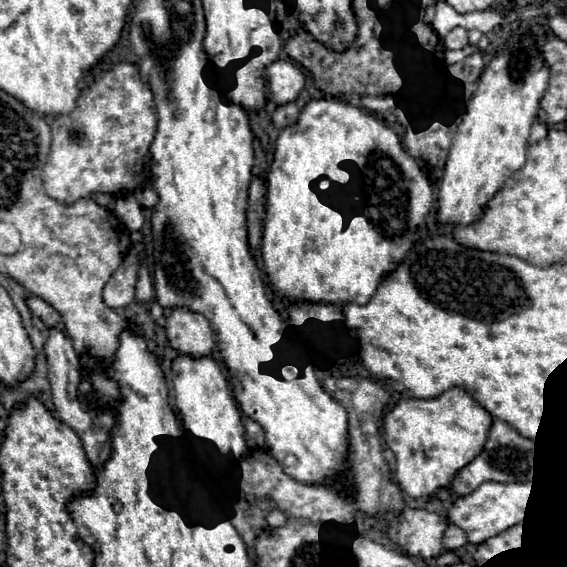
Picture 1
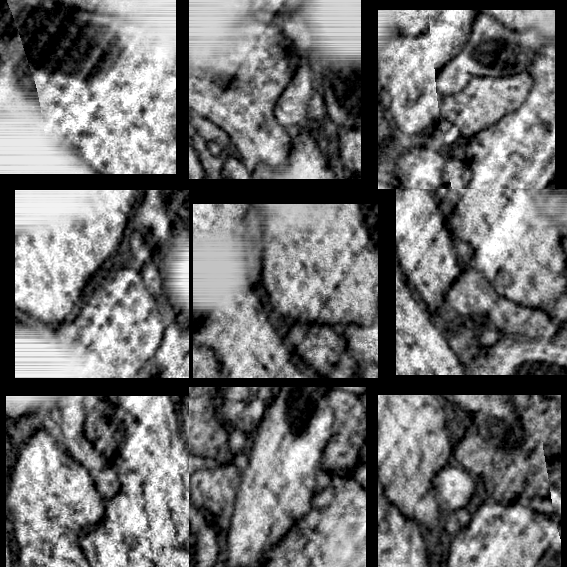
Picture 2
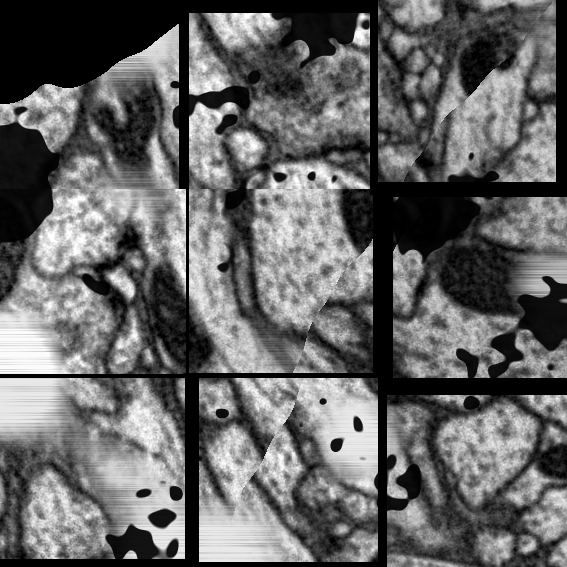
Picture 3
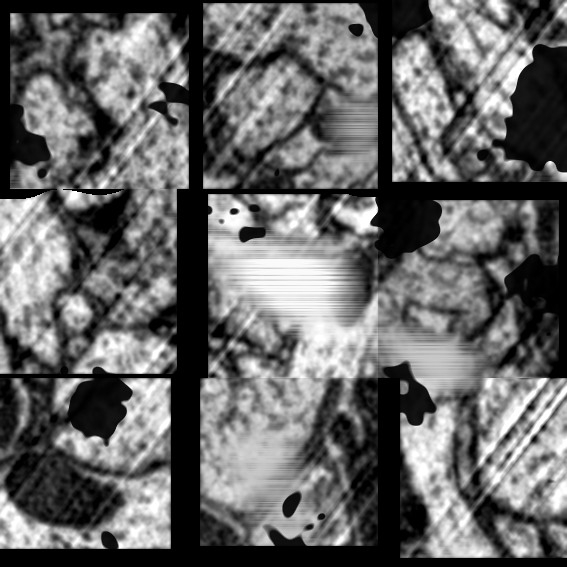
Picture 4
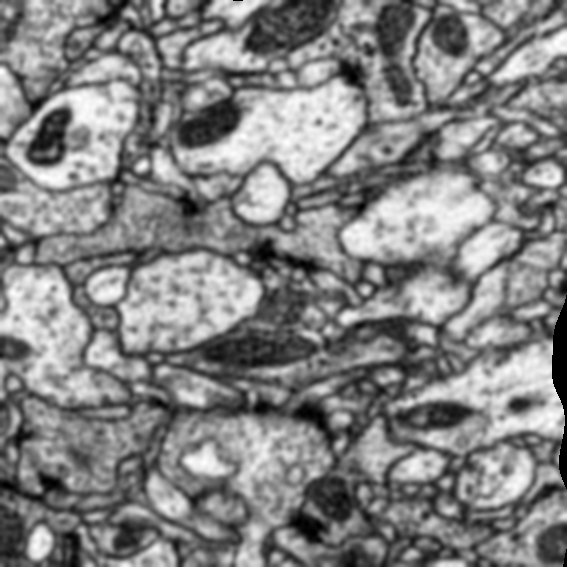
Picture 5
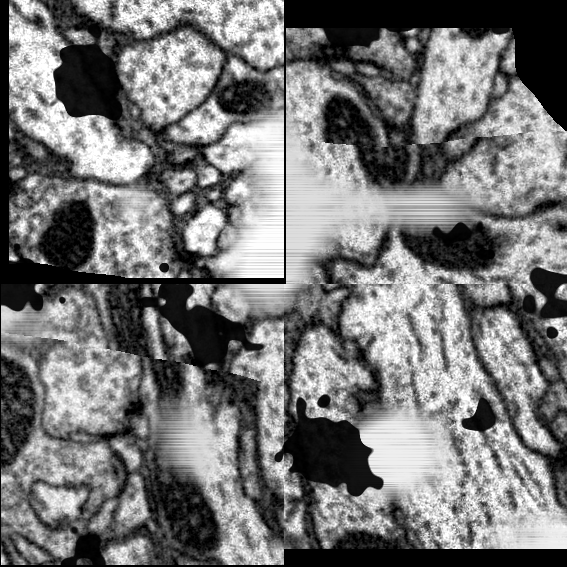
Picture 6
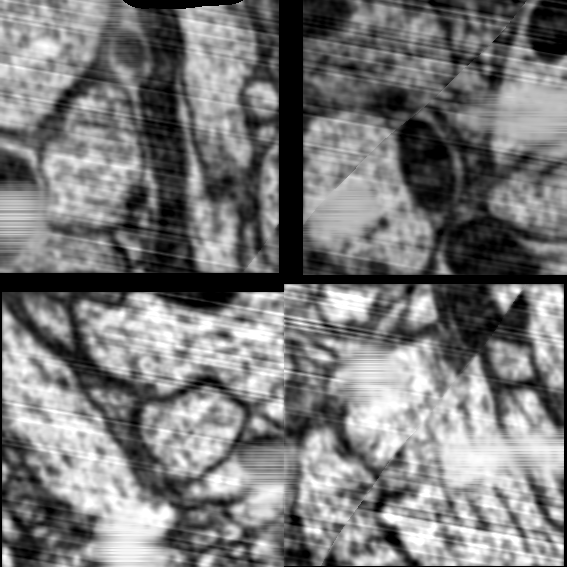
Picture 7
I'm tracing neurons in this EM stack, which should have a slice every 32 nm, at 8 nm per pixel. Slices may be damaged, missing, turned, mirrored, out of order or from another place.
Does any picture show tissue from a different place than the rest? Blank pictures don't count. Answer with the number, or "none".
5

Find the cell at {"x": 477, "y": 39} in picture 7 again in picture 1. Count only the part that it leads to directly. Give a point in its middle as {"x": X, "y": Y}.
{"x": 457, "y": 40}

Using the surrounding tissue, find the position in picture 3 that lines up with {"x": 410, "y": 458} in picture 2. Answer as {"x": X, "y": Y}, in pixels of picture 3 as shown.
{"x": 202, "y": 123}

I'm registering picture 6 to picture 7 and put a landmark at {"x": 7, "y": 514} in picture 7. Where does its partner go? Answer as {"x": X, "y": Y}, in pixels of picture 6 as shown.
{"x": 543, "y": 428}

